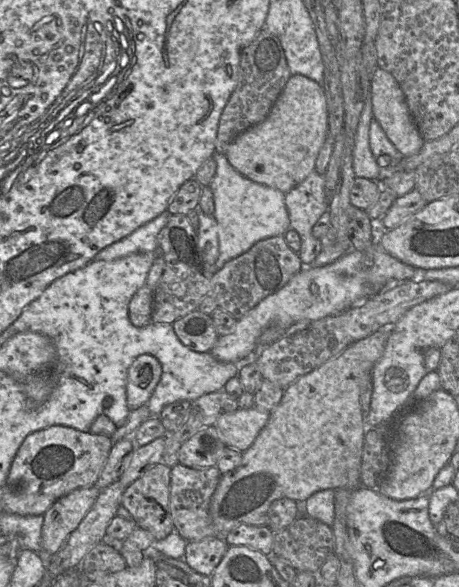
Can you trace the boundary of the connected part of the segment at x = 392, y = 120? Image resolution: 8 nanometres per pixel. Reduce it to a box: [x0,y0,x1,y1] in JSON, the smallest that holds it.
[371,67,425,157]

